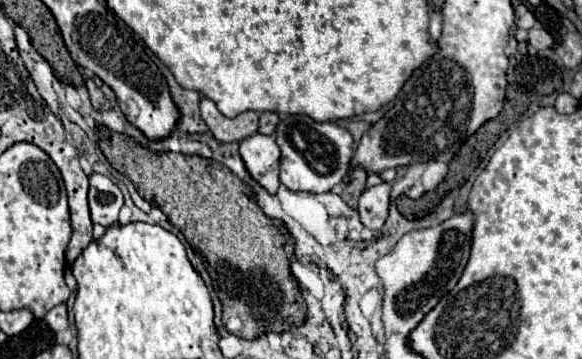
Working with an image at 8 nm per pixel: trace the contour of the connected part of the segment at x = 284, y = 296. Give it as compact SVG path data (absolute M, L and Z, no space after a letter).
M99 128L99 148L109 160L109 164L123 172L139 190L139 194L155 202L157 208L165 212L169 222L183 232L187 242L197 248L197 252L207 262L209 276L213 278L213 288L223 304L223 322L229 328L231 322L235 322L241 328L229 328L231 334L245 340L255 340L265 336L267 332L283 334L289 332L295 324L305 324L307 320L307 308L301 290L297 288L297 282L291 278L291 262L295 252L295 240L285 228L285 224L277 218L269 218L261 206L253 198L253 190L239 180L227 166L219 166L215 160L207 160L201 156L179 156L173 152L167 152L163 156L157 156L139 144L135 144L125 134L115 134L113 130Z

